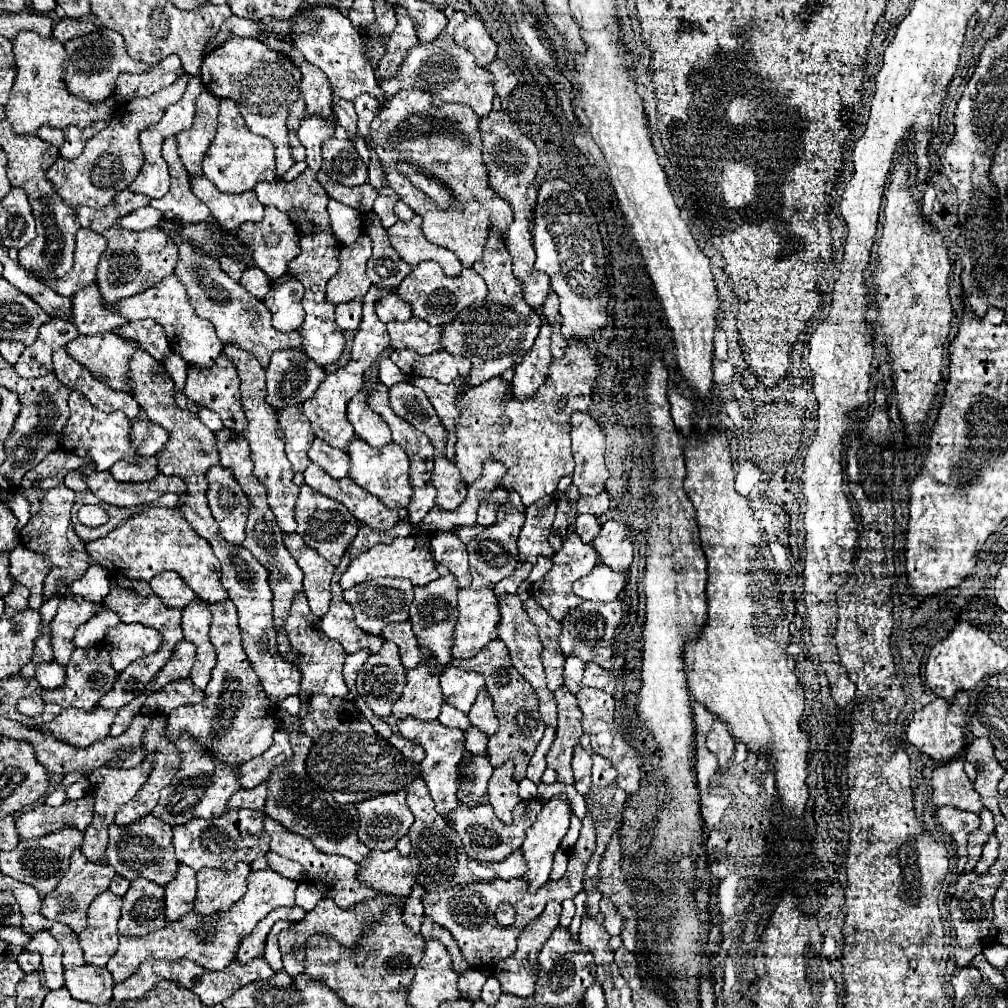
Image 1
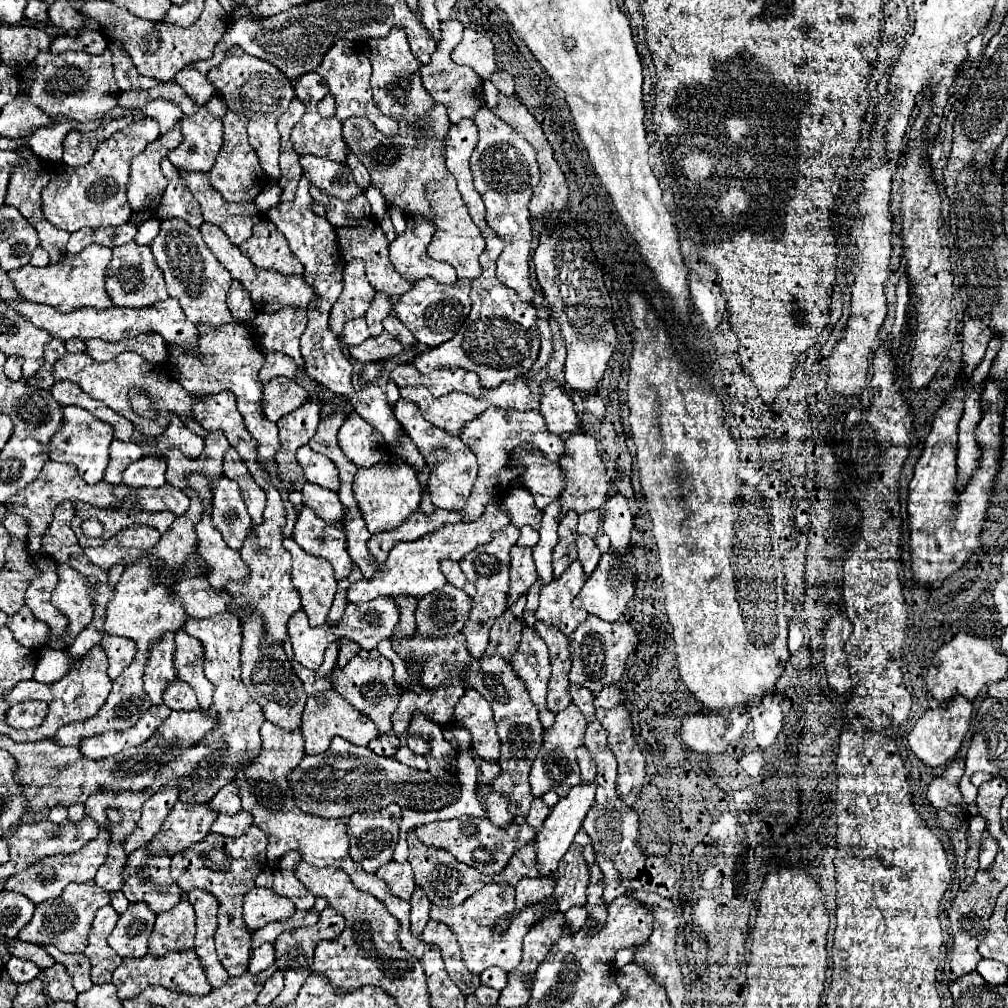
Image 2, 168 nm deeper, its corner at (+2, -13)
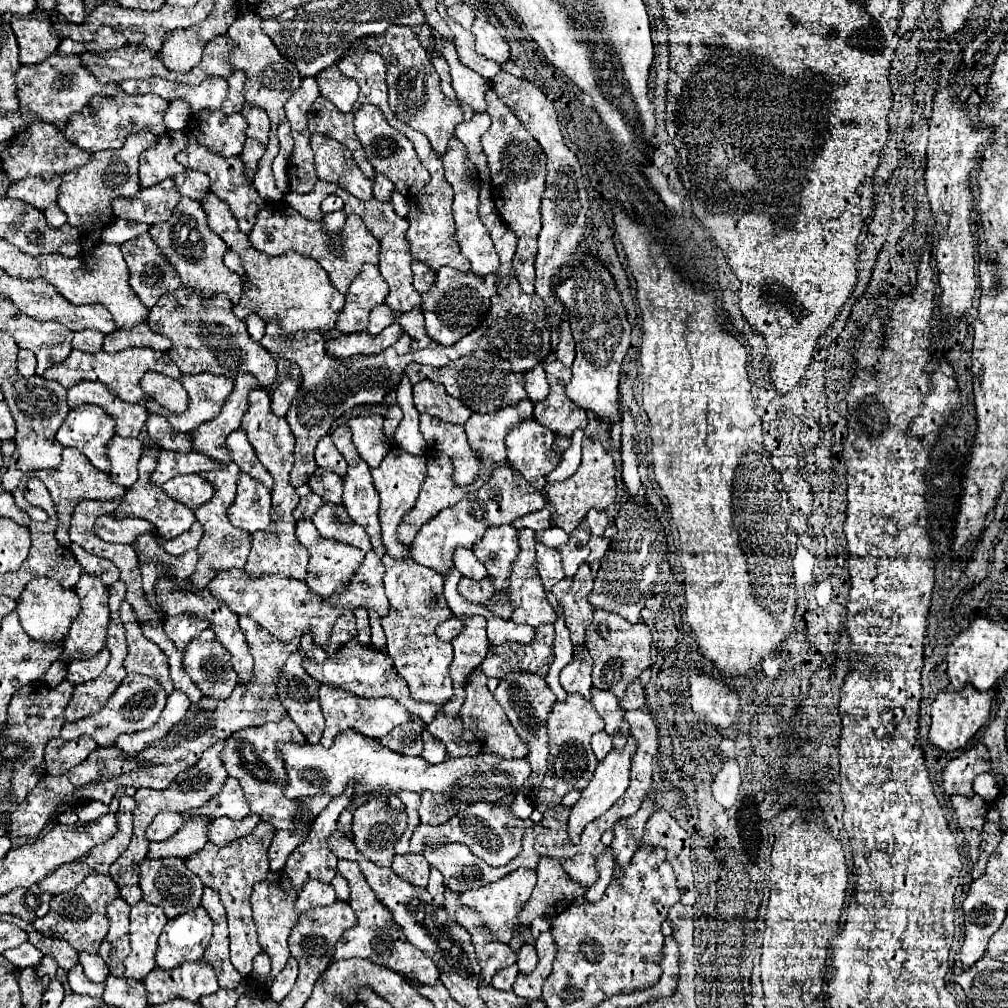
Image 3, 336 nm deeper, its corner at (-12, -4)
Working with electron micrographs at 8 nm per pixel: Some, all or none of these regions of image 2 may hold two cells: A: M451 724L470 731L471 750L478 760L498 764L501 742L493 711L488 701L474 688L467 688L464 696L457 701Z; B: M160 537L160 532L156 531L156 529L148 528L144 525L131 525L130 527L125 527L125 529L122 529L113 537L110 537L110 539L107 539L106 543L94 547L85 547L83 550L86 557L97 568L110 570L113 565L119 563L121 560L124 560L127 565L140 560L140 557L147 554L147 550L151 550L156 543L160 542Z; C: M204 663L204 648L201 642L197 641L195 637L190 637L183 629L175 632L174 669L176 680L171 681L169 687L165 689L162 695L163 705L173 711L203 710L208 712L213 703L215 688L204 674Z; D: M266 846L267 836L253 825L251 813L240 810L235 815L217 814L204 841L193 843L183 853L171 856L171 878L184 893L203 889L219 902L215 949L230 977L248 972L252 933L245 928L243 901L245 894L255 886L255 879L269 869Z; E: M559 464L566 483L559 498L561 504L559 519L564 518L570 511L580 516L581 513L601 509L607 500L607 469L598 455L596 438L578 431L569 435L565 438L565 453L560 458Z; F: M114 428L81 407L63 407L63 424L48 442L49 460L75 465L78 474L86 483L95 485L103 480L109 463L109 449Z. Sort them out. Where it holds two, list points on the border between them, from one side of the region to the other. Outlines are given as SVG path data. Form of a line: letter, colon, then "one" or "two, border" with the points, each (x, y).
A: one
B: one
C: two, border (176, 679), (185, 682), (193, 690), (200, 709)
D: two, border (252, 824), (238, 836), (223, 836), (216, 832), (209, 832)
E: one
F: one

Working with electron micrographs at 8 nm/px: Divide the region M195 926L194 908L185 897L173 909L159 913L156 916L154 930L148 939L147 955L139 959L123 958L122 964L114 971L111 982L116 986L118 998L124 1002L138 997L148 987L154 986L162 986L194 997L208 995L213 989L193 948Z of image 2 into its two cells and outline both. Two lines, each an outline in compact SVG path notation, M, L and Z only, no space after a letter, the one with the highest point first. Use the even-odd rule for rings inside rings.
M184 897L178 905L165 913L156 916L154 930L148 939L147 955L151 957L164 957L170 952L186 951L195 946L195 912L191 903Z
M193 949L186 951L170 952L164 957L139 957L139 959L123 958L122 964L116 968L112 981L116 986L118 998L124 1002L138 997L148 987L162 986L165 989L172 989L178 993L185 993L194 997L208 995L212 987L207 981L205 971L197 959L196 952Z

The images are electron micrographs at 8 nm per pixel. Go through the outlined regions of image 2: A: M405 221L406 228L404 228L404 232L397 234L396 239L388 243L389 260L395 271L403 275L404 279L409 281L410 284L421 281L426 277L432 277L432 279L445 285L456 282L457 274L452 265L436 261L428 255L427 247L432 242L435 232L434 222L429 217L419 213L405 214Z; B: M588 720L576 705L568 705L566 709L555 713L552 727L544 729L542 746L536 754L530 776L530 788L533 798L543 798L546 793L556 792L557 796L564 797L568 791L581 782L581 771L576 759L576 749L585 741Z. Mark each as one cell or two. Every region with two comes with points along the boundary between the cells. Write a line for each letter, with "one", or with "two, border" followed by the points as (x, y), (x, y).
A: one
B: one

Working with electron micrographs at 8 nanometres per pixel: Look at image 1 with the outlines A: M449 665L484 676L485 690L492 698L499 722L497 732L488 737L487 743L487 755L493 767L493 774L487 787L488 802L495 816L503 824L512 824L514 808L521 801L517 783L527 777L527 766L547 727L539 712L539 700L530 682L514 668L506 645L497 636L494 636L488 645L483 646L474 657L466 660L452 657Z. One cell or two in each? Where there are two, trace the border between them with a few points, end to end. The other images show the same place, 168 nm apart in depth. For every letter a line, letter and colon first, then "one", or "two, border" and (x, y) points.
A: two, border (493, 767), (508, 759), (513, 764), (512, 776), (517, 782)

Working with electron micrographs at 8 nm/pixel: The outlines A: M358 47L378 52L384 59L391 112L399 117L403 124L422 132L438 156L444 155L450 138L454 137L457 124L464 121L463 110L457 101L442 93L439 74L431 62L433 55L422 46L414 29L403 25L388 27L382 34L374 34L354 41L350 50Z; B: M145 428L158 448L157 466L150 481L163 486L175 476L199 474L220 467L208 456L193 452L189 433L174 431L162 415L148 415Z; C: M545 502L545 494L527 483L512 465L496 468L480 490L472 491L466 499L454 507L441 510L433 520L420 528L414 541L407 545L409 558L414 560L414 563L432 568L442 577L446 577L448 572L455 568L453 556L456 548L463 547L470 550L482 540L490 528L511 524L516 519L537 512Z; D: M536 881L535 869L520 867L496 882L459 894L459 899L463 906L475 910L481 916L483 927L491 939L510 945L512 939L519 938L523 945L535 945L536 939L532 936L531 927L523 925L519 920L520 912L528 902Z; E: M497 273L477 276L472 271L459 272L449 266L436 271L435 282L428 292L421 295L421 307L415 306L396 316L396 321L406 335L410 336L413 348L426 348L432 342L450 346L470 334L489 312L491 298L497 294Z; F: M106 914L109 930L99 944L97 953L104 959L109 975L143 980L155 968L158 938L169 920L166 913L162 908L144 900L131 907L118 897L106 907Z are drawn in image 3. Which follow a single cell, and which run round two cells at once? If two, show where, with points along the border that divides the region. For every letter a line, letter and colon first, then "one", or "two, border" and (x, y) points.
A: one
B: two, border (158, 448), (164, 447), (186, 453), (192, 451)
C: one
D: one
E: two, border (421, 307), (425, 333), (433, 341)
F: two, border (131, 907), (128, 914), (130, 951), (123, 962), (124, 975)

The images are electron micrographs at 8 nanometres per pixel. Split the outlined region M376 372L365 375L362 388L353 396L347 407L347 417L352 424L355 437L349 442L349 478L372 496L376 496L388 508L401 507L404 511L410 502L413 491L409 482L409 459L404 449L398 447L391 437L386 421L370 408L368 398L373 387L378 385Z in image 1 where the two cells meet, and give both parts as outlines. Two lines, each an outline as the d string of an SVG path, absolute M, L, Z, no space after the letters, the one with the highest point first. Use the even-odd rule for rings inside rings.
M368 372L364 377L362 388L353 396L347 407L347 417L354 428L355 437L374 448L381 448L393 442L386 421L374 413L374 409L368 404L369 395L378 383L376 372Z
M354 437L349 442L349 478L372 496L376 496L388 508L401 507L404 511L410 502L413 491L409 482L409 459L404 449L390 442L387 446L374 448L364 440Z

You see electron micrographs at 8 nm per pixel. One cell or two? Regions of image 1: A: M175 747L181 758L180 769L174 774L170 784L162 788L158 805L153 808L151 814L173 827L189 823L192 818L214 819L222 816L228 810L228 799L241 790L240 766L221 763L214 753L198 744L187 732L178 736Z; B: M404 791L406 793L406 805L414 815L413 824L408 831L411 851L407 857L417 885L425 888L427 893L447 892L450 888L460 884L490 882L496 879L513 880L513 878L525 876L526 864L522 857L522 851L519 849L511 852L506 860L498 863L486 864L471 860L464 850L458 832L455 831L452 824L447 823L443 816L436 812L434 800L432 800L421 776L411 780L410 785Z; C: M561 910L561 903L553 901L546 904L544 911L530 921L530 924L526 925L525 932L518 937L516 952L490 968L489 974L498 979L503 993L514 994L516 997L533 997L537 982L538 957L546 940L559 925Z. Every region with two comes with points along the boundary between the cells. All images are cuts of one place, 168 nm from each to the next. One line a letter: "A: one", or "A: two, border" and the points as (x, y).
A: one
B: one
C: one

